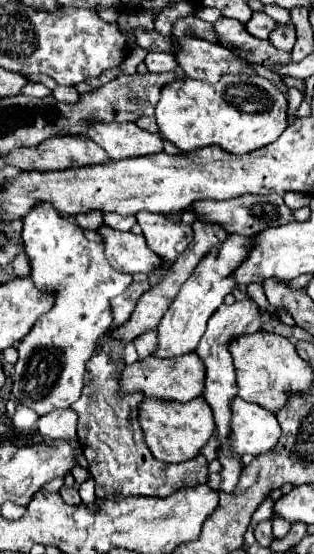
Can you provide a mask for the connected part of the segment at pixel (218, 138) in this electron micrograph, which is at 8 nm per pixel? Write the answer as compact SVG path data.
M227 74L217 84L183 76L163 88L155 118L159 134L183 152L215 144L233 154L247 154L275 142L287 128L287 100L261 76Z

